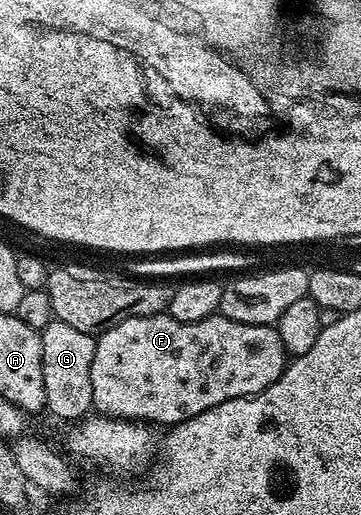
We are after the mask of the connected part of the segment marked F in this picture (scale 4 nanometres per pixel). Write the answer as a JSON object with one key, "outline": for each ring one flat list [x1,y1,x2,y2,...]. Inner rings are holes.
{"outline":[[167,312,131,317,111,325,96,337,94,363,90,363,92,403,95,412,106,417,171,427,194,415,202,415,202,411,210,407,218,407,218,403,253,397,284,374,289,360,280,332,271,325,247,325,223,315,213,315,194,323,182,323,169,317]]}

